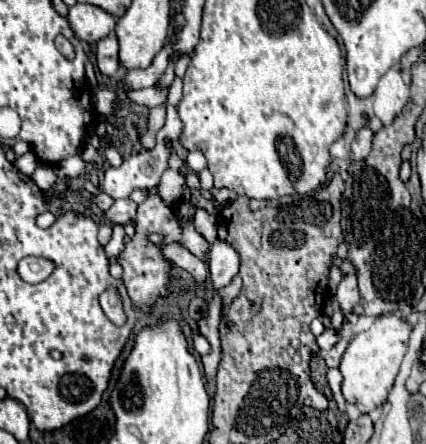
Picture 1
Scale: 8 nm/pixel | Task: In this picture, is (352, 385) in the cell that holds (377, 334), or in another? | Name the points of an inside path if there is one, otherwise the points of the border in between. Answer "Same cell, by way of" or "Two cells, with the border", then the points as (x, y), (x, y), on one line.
Same cell, by way of (377, 359)

